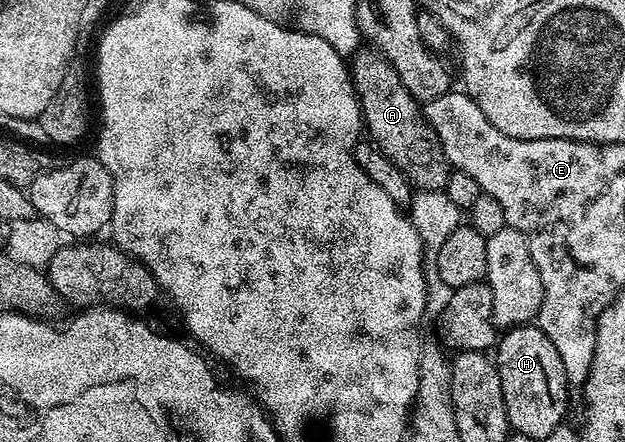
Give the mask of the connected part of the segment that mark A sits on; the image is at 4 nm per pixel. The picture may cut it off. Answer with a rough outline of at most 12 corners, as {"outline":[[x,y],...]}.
{"outline":[[373,49],[350,61],[369,140],[418,191],[452,170],[417,99]]}

